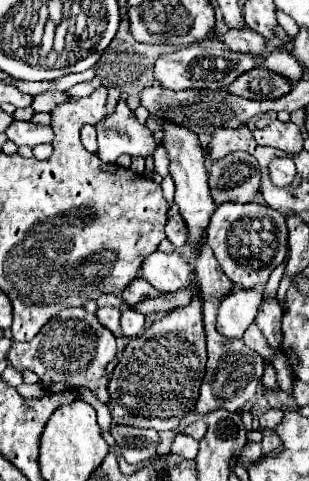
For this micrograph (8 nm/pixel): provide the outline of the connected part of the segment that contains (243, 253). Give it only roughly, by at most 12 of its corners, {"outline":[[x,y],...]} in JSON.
{"outline":[[218,206],[206,238],[238,288],[266,284],[288,252],[286,218]]}

